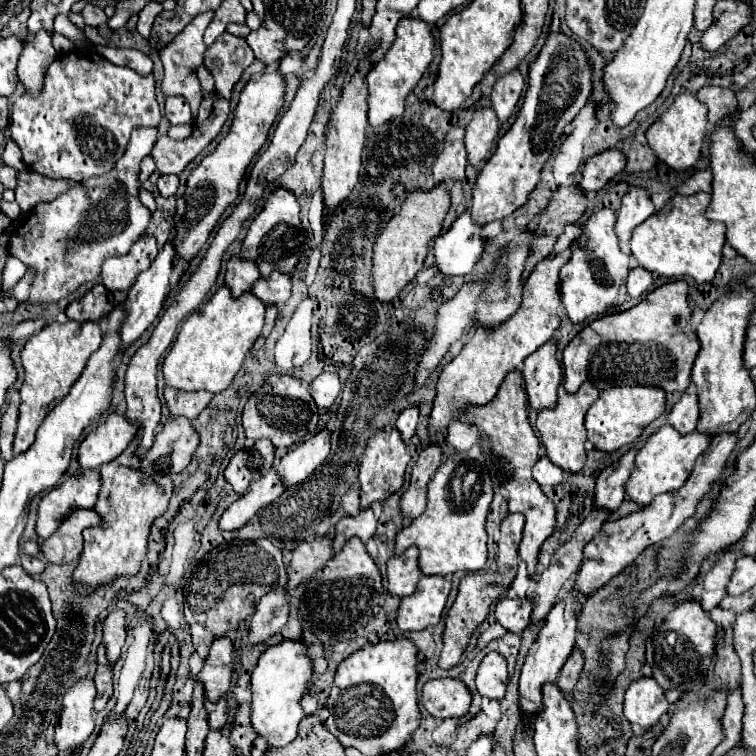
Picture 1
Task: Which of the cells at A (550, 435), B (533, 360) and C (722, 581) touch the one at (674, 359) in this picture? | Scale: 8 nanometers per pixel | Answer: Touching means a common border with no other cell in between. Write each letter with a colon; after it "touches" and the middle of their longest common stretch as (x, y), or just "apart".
A: touches (580, 385)
B: touches (562, 374)
C: apart

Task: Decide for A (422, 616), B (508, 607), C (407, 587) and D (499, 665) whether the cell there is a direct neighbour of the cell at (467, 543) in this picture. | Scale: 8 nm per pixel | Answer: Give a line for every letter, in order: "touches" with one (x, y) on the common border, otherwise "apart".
A: touches (435, 574)
B: apart
C: touches (418, 556)
D: apart

